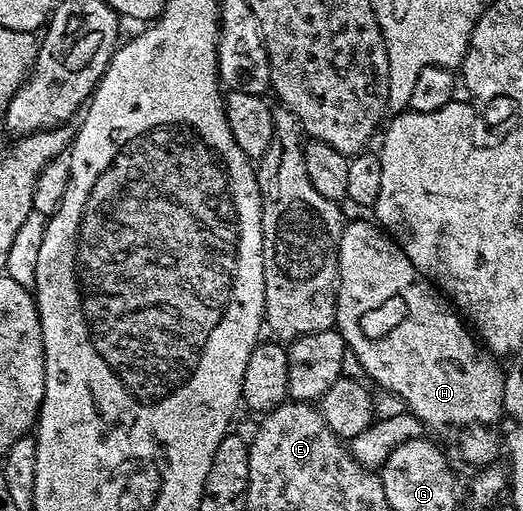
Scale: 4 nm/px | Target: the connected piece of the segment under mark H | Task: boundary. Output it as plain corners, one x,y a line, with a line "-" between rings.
353,221
350,225
348,222
342,228
335,286
335,325
347,349
358,357
364,376
382,385
386,394
401,398
404,408
417,416
429,431
444,425
492,426
493,421
502,420
505,374
502,366
497,366
498,358
479,348
478,338
441,290
421,274
380,225
369,221

